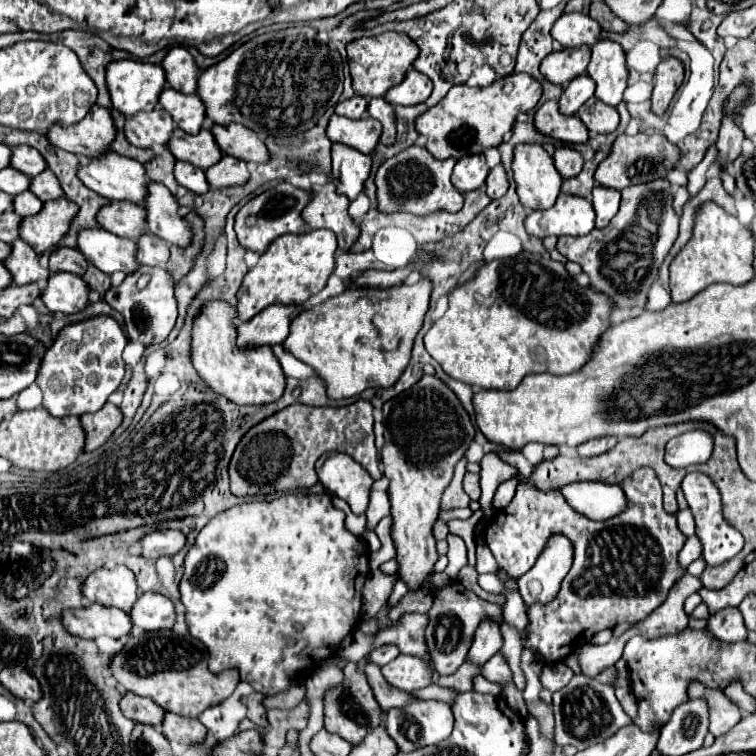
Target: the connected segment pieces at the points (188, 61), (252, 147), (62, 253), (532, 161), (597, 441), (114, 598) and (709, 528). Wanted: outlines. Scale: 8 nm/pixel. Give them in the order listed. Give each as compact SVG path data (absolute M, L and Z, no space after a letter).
M182 46L170 48L160 64L166 72L166 82L170 88L182 92L182 94L192 94L196 92L196 78L198 78L198 68L194 64L194 58L190 52Z
M214 124L210 130L214 134L218 148L224 154L242 158L244 162L266 162L268 160L268 150L266 150L264 142L246 126Z
M56 248L50 256L50 272L72 272L84 276L86 258L76 248Z
M518 144L514 148L514 180L516 180L516 192L520 196L520 204L528 210L546 210L552 208L556 198L560 196L562 188L562 176L554 170L554 162L548 156L548 152L540 144Z
M612 436L594 438L588 440L588 442L584 442L584 444L580 444L576 448L576 452L578 452L578 456L600 456L600 454L608 452L616 442L618 440Z
M116 566L112 570L100 568L92 572L84 580L82 594L96 604L114 606L124 612L130 612L140 596L140 590L136 586L134 572L126 566Z
M690 472L682 480L682 490L684 490L688 506L690 506L692 514L694 514L694 520L696 520L696 536L702 542L702 558L706 560L708 566L726 564L730 558L734 558L742 550L744 538L742 538L742 534L736 528L732 528L724 520L724 516L722 516L722 502L720 502L720 494L718 494L716 486L712 484L712 480L706 474Z

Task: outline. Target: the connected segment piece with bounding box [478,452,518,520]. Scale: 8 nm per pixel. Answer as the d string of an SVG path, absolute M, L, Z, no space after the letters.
M488 452L484 454L482 462L480 462L480 482L482 482L482 496L480 496L480 510L484 514L484 520L488 520L494 514L492 508L492 496L496 492L496 486L500 482L506 482L510 478L514 478L518 472L516 468L504 464L496 454Z

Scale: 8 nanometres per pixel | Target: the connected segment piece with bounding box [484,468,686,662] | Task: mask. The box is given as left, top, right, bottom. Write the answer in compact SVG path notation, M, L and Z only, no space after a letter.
M640 468L632 476L628 476L622 484L624 492L628 492L628 508L604 522L588 520L582 514L576 514L562 498L560 492L540 492L528 484L520 484L514 500L488 522L484 528L485 544L492 552L500 568L512 576L519 578L535 564L543 551L548 538L554 534L566 536L574 546L574 564L568 576L562 580L562 588L558 596L546 604L536 604L528 610L530 618L530 636L528 648L536 650L546 662L558 662L570 656L582 644L588 644L590 638L604 628L612 628L620 622L636 622L644 620L652 610L656 610L668 596L672 584L684 574L678 566L678 552L684 546L686 538L676 526L676 516L668 514L662 506L662 486L652 468Z

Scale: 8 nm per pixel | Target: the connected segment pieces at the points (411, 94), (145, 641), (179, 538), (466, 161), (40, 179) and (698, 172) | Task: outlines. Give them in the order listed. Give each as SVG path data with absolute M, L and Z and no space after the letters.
M410 68L406 78L392 86L384 98L390 102L390 104L402 104L402 106L410 106L410 104L420 104L424 102L432 92L432 82L428 76L420 74L418 70Z
M172 630L146 632L140 638L132 638L126 652L114 656L112 674L124 690L148 696L164 710L172 710L186 718L196 718L206 708L226 700L240 682L240 672L236 668L212 674L208 670L206 646L190 634L176 636Z
M156 530L142 538L140 554L146 558L160 558L160 556L174 556L186 544L186 534L180 530Z
M472 154L464 156L456 162L452 172L452 184L460 194L466 194L470 190L478 190L484 186L484 180L488 176L488 166L484 162L484 154Z
M44 170L42 174L38 174L38 176L32 178L32 182L30 182L30 192L36 194L42 202L46 202L46 200L56 200L56 198L62 196L58 178L56 178L50 170Z
M710 146L704 154L704 162L700 162L690 174L688 174L688 190L690 190L690 196L694 196L706 182L706 174L710 174L710 168L714 168L712 160L714 160L714 154L716 152L716 146Z

